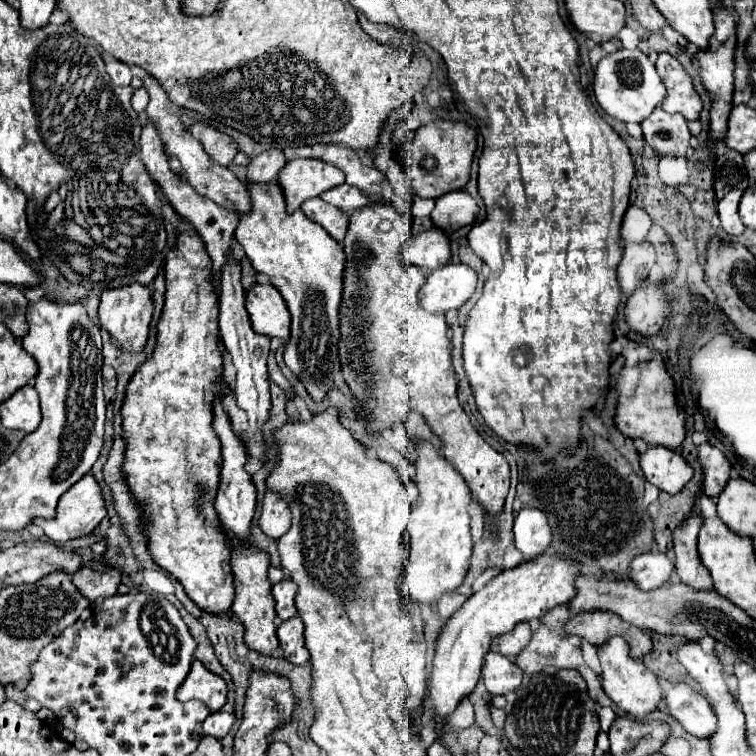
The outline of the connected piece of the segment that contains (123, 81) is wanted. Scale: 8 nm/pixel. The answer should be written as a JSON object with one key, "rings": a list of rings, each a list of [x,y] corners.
{"rings":[[[108,59],[106,61],[106,71],[110,73],[114,85],[130,85],[130,79],[132,79],[132,71],[126,63],[118,61],[118,59]]]}

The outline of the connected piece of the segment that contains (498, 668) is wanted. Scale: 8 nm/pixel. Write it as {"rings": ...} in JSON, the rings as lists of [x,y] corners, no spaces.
{"rings":[[[488,653],[482,667],[484,685],[490,695],[506,695],[520,687],[522,669],[498,653]]]}

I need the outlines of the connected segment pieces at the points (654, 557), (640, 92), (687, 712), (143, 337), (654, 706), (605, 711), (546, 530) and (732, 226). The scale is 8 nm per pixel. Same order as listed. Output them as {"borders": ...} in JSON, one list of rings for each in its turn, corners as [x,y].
{"borders":[[[[666,553],[638,555],[630,565],[630,579],[642,589],[650,591],[662,587],[674,571],[674,561]]],[[[620,49],[598,63],[594,93],[596,101],[610,117],[624,123],[642,123],[664,101],[666,87],[662,85],[654,63],[640,49]]],[[[678,683],[664,691],[664,703],[672,717],[678,719],[690,735],[698,739],[710,739],[708,735],[716,729],[716,717],[710,709],[710,701],[706,701],[704,695],[686,683]]],[[[134,283],[134,285],[124,285],[122,289],[102,291],[98,315],[100,315],[102,327],[108,329],[108,333],[114,337],[114,341],[120,349],[138,353],[138,351],[142,351],[142,347],[148,341],[148,323],[152,319],[152,309],[154,309],[154,305],[152,305],[150,289],[146,285]]],[[[614,637],[606,645],[602,645],[598,649],[598,657],[600,657],[600,663],[602,663],[604,691],[618,707],[622,707],[628,715],[632,715],[636,719],[644,719],[652,711],[660,709],[662,687],[658,683],[658,677],[642,661],[634,661],[628,655],[628,645],[622,637]]],[[[602,707],[600,713],[598,713],[598,717],[600,717],[600,727],[602,727],[602,731],[608,731],[610,725],[612,725],[612,721],[616,719],[616,713],[614,713],[612,707]]],[[[534,507],[522,509],[514,519],[514,545],[524,555],[524,561],[532,561],[542,555],[550,545],[552,533],[546,515]]],[[[734,189],[730,191],[724,199],[720,199],[718,203],[718,217],[720,217],[720,225],[722,229],[728,233],[728,235],[742,235],[744,233],[744,223],[740,221],[740,215],[738,215],[738,203],[740,203],[740,197],[742,197],[742,191],[740,189]]]]}

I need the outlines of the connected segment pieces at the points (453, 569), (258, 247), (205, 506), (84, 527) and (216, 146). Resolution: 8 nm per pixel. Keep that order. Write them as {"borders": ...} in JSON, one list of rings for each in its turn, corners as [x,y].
{"borders":[[[[418,441],[416,443],[416,485],[420,489],[420,509],[412,515],[410,527],[408,527],[408,565],[405,565],[403,578],[400,584],[400,592],[403,601],[416,599],[424,603],[438,601],[444,593],[456,591],[464,577],[466,567],[472,557],[472,539],[470,539],[470,515],[468,515],[468,503],[470,503],[470,489],[462,475],[438,453],[432,443]]],[[[276,183],[246,185],[252,197],[252,209],[240,217],[234,237],[244,247],[244,253],[252,261],[254,269],[268,275],[270,283],[282,293],[292,315],[292,331],[286,341],[284,363],[294,375],[298,375],[308,395],[320,403],[326,393],[334,389],[334,377],[340,371],[338,313],[344,289],[344,247],[334,241],[322,225],[308,221],[302,211],[294,211],[292,215],[286,213],[286,201]]],[[[178,219],[178,237],[170,253],[166,255],[164,275],[166,275],[166,303],[158,321],[156,349],[150,359],[146,359],[138,373],[130,379],[126,389],[126,399],[122,405],[124,439],[126,439],[126,461],[124,475],[136,501],[142,503],[146,515],[146,531],[150,537],[152,559],[164,567],[174,579],[178,579],[186,595],[208,613],[226,615],[230,613],[234,601],[234,579],[230,569],[232,547],[228,535],[236,535],[246,541],[250,535],[250,521],[256,507],[256,489],[250,475],[244,471],[248,461],[248,451],[244,441],[234,433],[228,415],[222,407],[222,397],[214,401],[218,393],[218,381],[222,381],[222,353],[218,349],[218,295],[212,283],[212,265],[202,245],[202,239],[190,225]]],[[[88,473],[86,477],[82,477],[82,481],[76,481],[62,497],[58,503],[58,511],[54,519],[36,519],[34,525],[42,527],[42,531],[56,543],[64,543],[76,537],[84,537],[90,535],[96,525],[106,517],[106,507],[104,507],[104,497],[102,497],[102,489],[98,485],[98,481]]],[[[204,123],[192,125],[192,135],[206,147],[206,153],[210,155],[210,159],[220,165],[230,165],[234,155],[238,153],[238,145],[232,141],[232,137]]]]}

